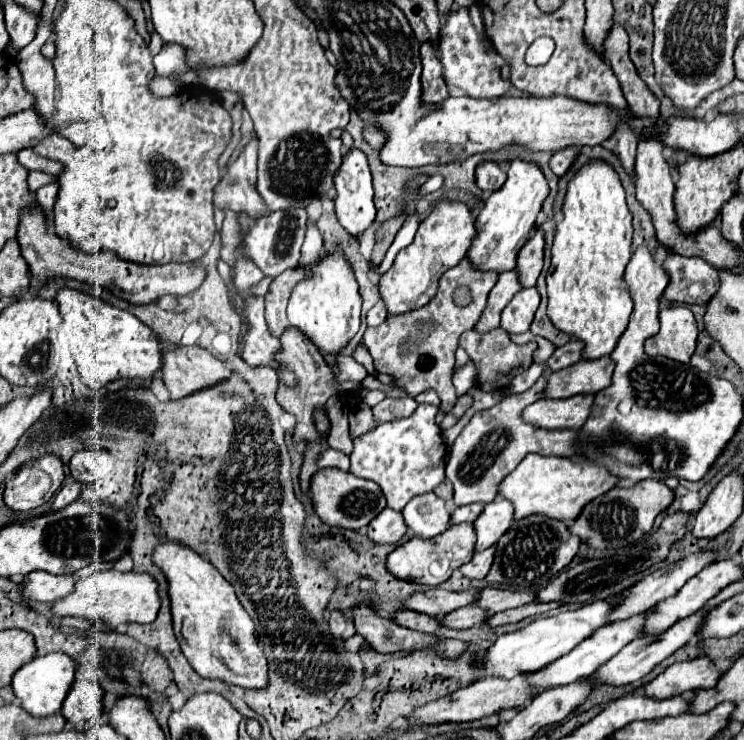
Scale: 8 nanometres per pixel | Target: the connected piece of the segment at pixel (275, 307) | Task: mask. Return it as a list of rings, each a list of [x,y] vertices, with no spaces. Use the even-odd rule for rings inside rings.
[[[302,267],[288,269],[282,275],[274,277],[270,283],[270,289],[266,293],[266,323],[274,337],[280,337],[282,331],[290,325],[286,319],[286,305],[292,287],[306,275]]]

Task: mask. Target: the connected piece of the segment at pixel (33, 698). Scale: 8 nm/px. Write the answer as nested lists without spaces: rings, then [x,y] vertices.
[[[48,653],[44,657],[34,657],[28,665],[16,671],[12,679],[12,691],[26,713],[30,713],[32,717],[48,717],[62,709],[62,701],[74,683],[74,671],[74,659],[64,653]]]

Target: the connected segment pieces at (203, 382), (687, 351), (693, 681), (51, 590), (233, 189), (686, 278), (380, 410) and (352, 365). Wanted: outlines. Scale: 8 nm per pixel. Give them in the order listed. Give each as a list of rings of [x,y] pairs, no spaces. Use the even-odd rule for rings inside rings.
[[[200,345],[162,349],[162,381],[170,391],[170,399],[186,397],[226,377],[230,377],[228,363],[220,361]]]
[[[684,305],[660,309],[660,331],[646,339],[648,355],[662,355],[680,363],[688,363],[696,347],[696,319]]]
[[[698,657],[694,661],[670,665],[666,671],[662,671],[658,677],[654,677],[650,683],[646,683],[642,689],[644,689],[646,697],[662,701],[662,699],[682,695],[686,691],[710,689],[716,685],[718,677],[720,677],[720,673],[712,667],[710,659]]]
[[[94,563],[90,567],[78,569],[78,571],[68,573],[68,575],[52,575],[52,573],[46,573],[46,571],[32,571],[22,581],[22,597],[28,599],[28,601],[38,601],[40,599],[40,601],[52,603],[52,601],[72,593],[74,583],[78,579],[88,577],[98,569],[108,569],[108,565]]]
[[[258,137],[242,149],[240,157],[226,169],[224,177],[214,189],[214,205],[218,209],[232,209],[236,213],[246,211],[260,219],[268,215],[264,201],[256,191],[256,161],[258,161]]]
[[[674,255],[674,257],[668,257],[664,261],[664,269],[670,275],[670,283],[668,283],[668,287],[666,287],[662,297],[668,299],[668,301],[688,303],[688,305],[692,305],[692,303],[704,305],[718,291],[718,271],[712,265],[708,265],[704,259]]]
[[[386,397],[384,401],[380,401],[380,403],[372,409],[372,411],[374,411],[374,421],[376,421],[376,423],[384,423],[384,421],[408,417],[408,415],[414,413],[416,407],[418,407],[418,403],[416,403],[416,399],[412,399],[412,397],[402,397],[402,399]]]
[[[338,355],[338,361],[334,361],[334,365],[338,365],[338,383],[360,385],[368,377],[368,371],[360,363],[356,363],[352,357]]]

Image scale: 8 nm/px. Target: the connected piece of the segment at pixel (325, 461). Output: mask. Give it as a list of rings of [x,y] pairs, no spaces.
[[[326,449],[324,453],[318,455],[318,469],[324,469],[324,467],[338,467],[342,471],[348,471],[350,467],[350,457],[338,449]]]

